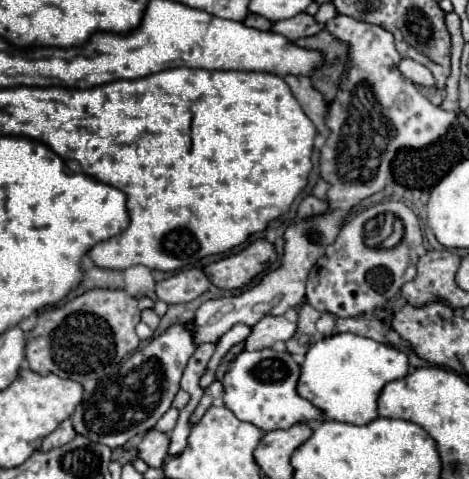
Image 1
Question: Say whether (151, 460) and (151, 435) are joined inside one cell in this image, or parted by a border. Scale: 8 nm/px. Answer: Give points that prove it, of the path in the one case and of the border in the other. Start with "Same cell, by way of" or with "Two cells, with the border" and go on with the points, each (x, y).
Same cell, by way of (159, 452)

